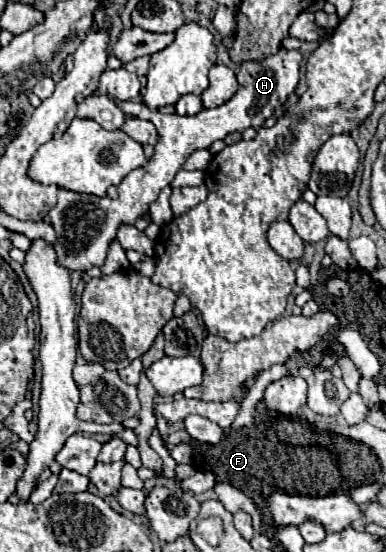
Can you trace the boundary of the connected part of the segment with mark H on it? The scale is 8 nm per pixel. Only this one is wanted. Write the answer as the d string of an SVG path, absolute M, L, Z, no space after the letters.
M282 48L278 54L254 64L242 64L236 78L240 80L238 92L218 108L204 108L196 116L160 114L144 104L136 102L116 102L126 117L144 118L154 122L158 130L158 142L154 156L138 170L132 170L120 184L120 198L98 198L92 194L78 194L70 190L58 192L58 204L50 210L50 220L56 230L58 242L54 244L58 262L68 270L88 270L90 266L102 266L110 242L116 238L116 230L122 224L134 224L136 218L148 214L150 202L158 198L158 192L168 186L176 172L182 168L186 158L196 150L208 150L212 142L224 140L226 134L244 132L246 128L262 128L262 124L294 94L300 80L300 50Z

